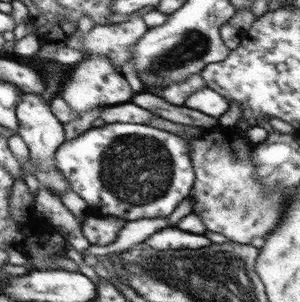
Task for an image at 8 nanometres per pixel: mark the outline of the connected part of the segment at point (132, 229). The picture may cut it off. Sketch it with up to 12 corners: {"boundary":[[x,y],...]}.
{"boundary":[[167,217],[127,221],[114,243],[92,245],[83,256],[107,256],[170,227]]}

